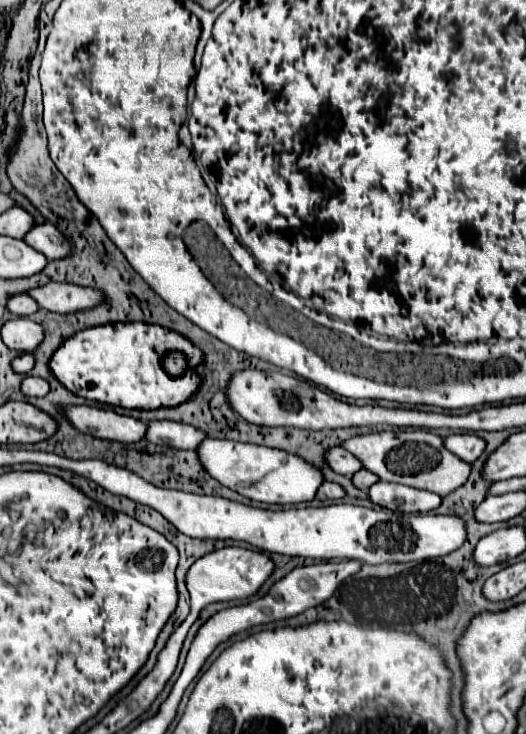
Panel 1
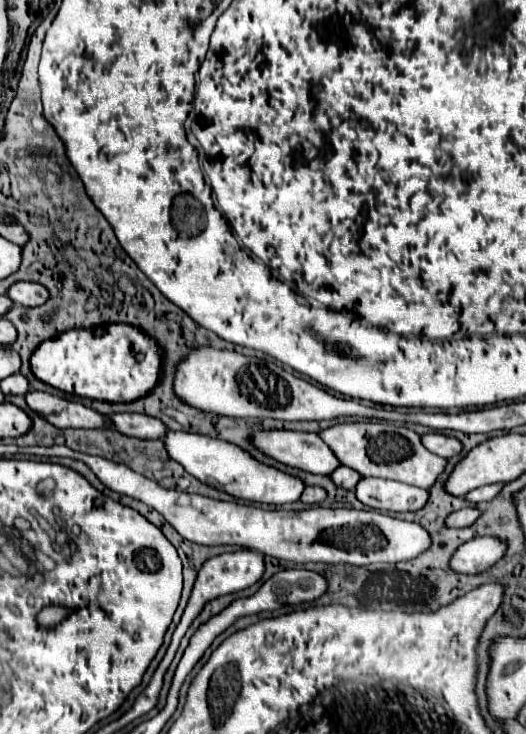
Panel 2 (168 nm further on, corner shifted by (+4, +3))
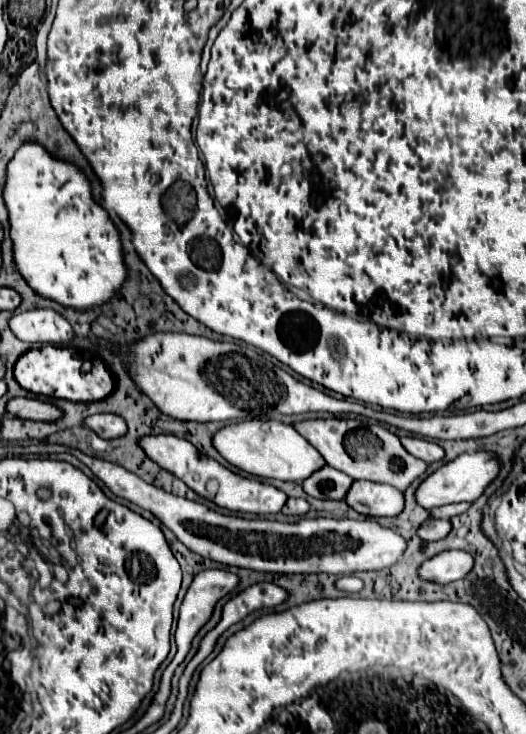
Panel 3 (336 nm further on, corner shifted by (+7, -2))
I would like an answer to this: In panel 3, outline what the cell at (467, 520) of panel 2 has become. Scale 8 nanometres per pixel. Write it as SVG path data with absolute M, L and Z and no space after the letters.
M428 519L418 529L418 535L424 541L438 541L438 539L444 539L444 535L448 535L450 529L452 529L452 523L450 521L444 521L444 519Z

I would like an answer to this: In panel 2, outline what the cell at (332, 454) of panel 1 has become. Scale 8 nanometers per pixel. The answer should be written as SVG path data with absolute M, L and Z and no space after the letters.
M259 430L251 434L251 444L267 454L269 458L289 466L289 468L299 468L309 474L331 474L339 466L339 460L335 454L329 450L329 446L313 432L295 432L295 430Z

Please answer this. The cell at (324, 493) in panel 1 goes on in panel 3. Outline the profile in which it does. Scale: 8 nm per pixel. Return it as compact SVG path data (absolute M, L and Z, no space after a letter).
M288 499L282 513L284 515L306 515L310 511L310 503L306 499Z

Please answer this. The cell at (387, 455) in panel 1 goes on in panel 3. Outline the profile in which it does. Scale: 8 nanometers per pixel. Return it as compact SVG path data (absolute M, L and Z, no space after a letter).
M312 419L294 423L294 427L310 445L320 451L330 467L350 475L352 479L368 479L406 491L408 485L412 485L412 481L428 469L424 461L410 455L402 447L400 439L382 425L372 425L360 419Z

